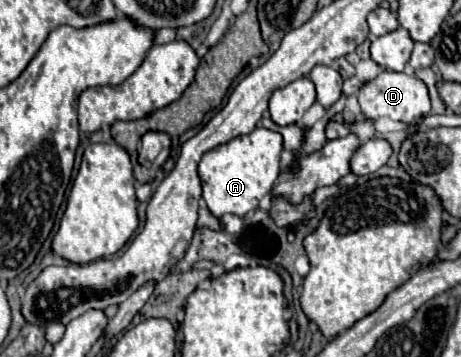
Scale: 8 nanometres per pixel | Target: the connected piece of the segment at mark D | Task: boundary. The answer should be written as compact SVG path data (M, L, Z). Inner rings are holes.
M382 71L376 79L368 81L360 89L358 101L360 101L362 113L368 119L390 117L392 121L402 121L406 125L412 125L420 117L426 117L430 113L430 97L428 97L428 87L424 87L424 81L396 71Z

